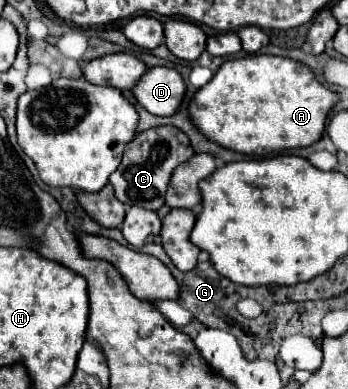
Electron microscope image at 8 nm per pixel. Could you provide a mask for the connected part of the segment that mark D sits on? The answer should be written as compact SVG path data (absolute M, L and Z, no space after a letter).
M151 67L133 87L135 99L153 115L171 117L183 103L187 85L173 67Z

